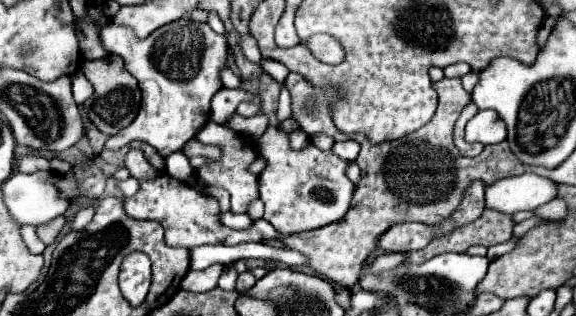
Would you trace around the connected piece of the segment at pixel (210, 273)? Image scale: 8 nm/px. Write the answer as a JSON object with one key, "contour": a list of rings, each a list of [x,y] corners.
{"contour":[[[211,265],[205,271],[196,271],[190,269],[181,282],[181,288],[194,293],[201,291],[209,291],[213,287],[217,287],[217,279],[223,271],[223,265]]]}

